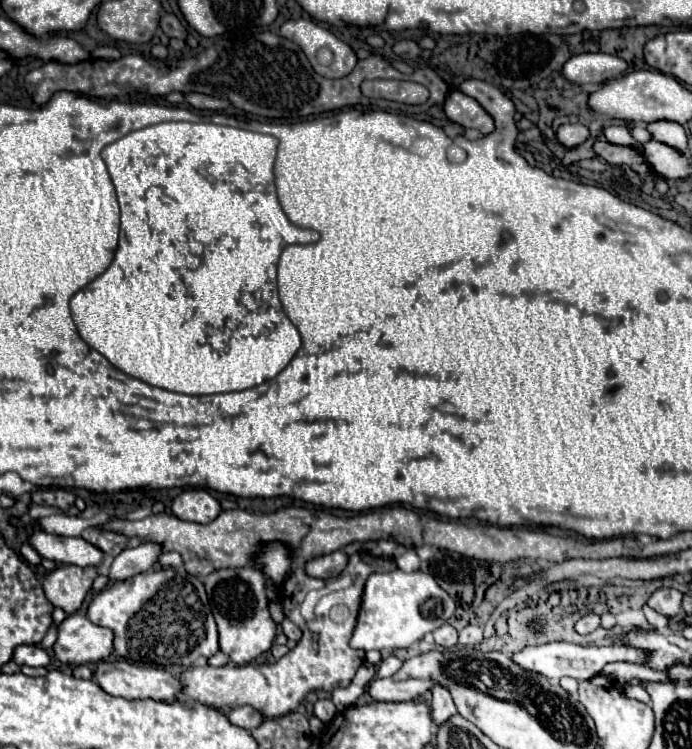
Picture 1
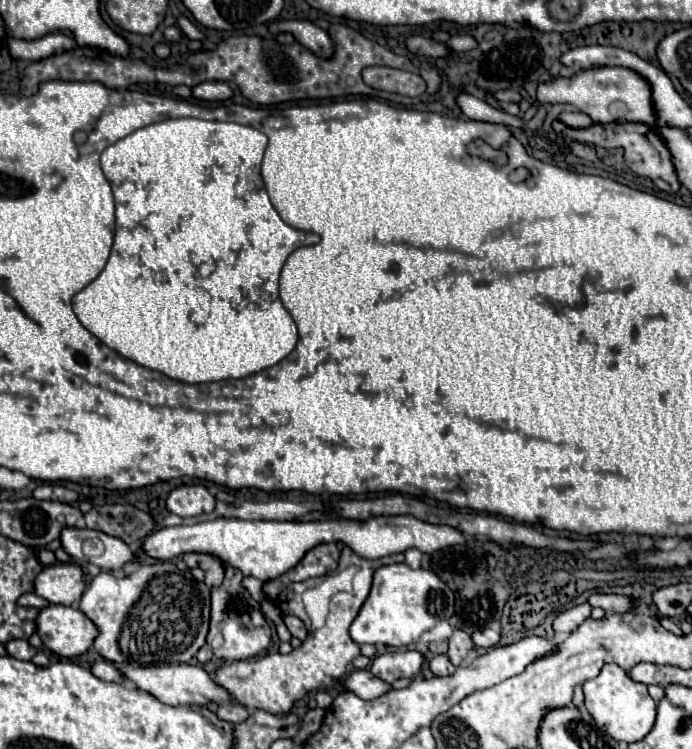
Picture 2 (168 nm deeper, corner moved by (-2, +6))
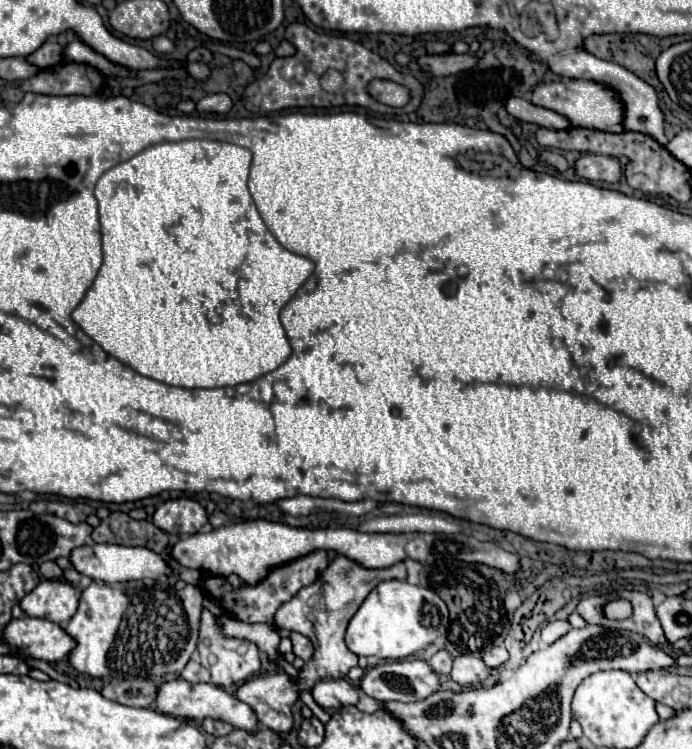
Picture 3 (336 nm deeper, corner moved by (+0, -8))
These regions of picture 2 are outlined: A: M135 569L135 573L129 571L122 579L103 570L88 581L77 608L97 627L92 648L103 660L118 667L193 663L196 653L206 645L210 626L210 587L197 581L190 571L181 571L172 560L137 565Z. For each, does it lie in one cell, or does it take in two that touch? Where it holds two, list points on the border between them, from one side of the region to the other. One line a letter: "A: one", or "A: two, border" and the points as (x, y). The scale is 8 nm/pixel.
A: one

